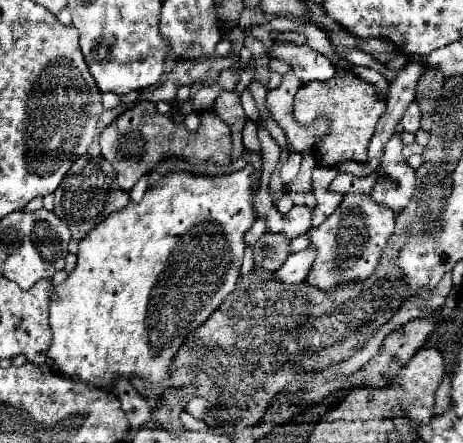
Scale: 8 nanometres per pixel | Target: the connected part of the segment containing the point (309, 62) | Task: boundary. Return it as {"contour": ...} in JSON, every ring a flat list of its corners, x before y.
{"contour":[[274,44,268,52,268,58,284,60,292,66,294,74,302,82,312,80,330,80,336,74,334,64,320,52,312,50,310,46,296,46,296,44]]}

